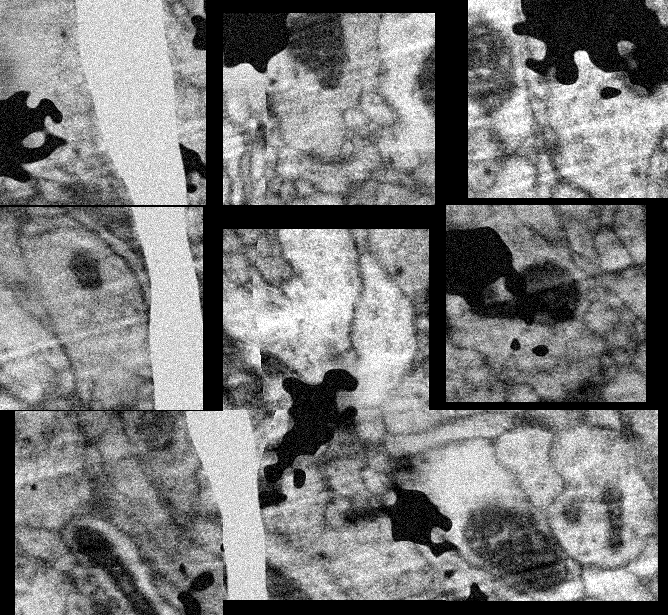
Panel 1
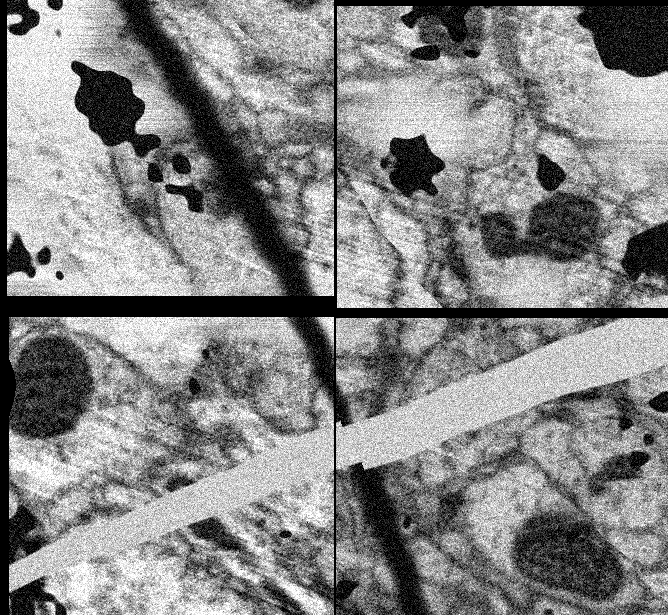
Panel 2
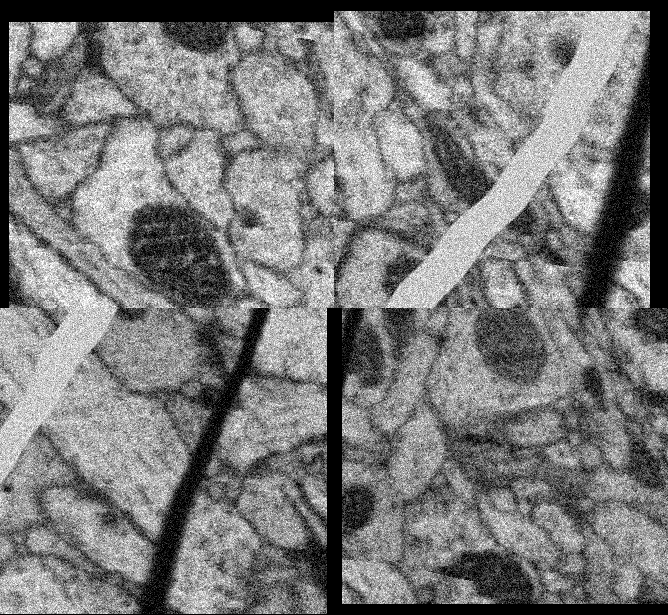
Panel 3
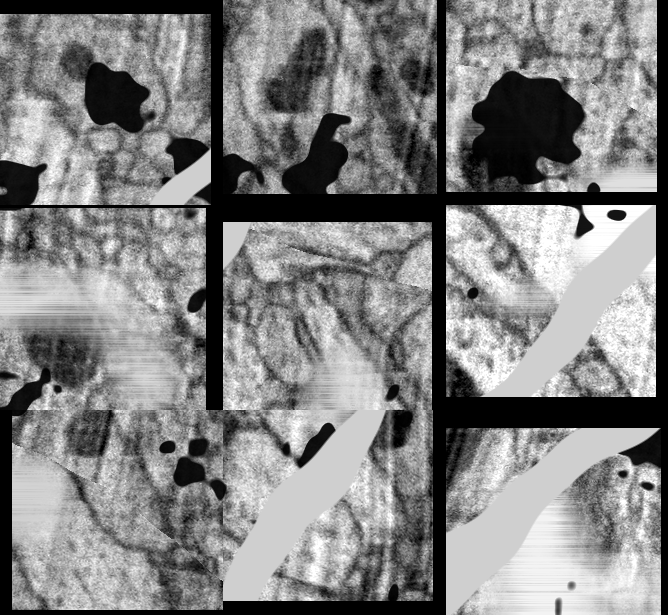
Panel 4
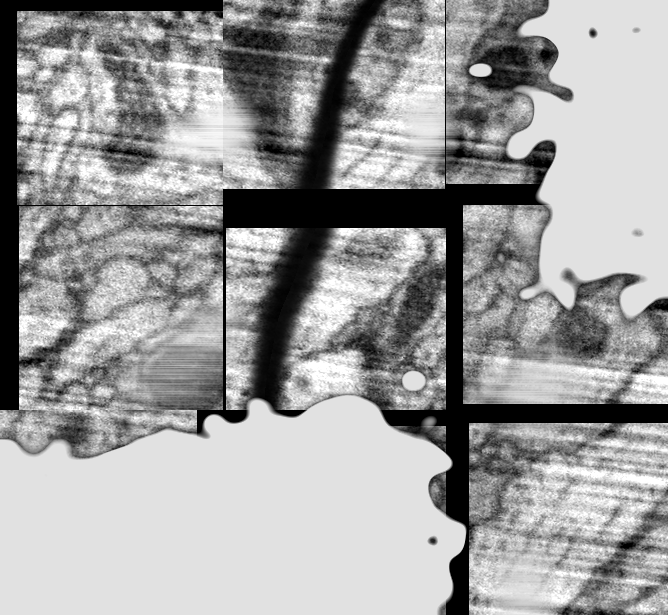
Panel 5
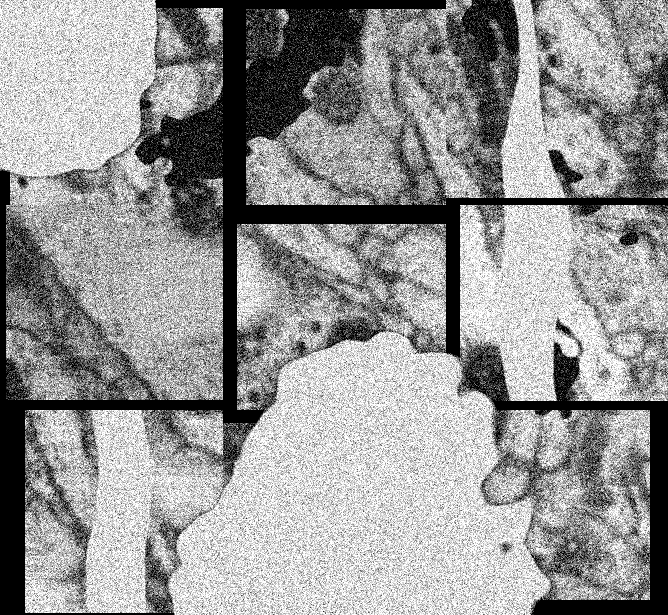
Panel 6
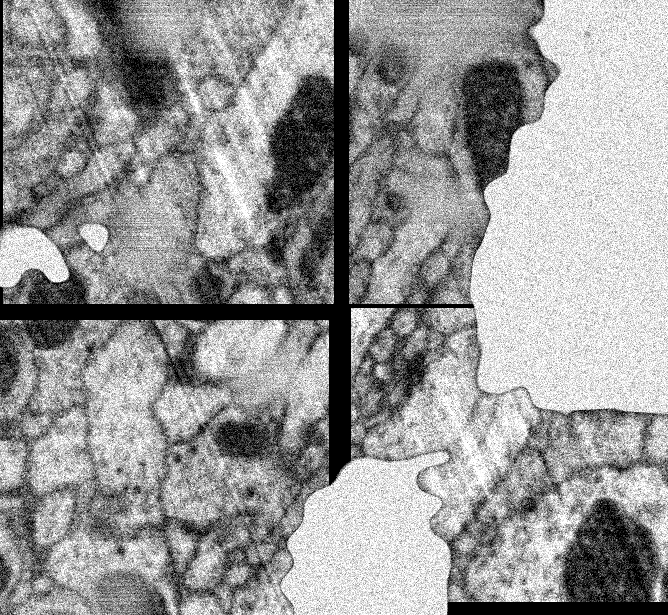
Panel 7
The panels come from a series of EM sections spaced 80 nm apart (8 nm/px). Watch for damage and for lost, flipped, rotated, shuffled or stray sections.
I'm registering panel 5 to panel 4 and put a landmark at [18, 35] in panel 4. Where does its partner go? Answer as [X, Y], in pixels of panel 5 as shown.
[421, 76]

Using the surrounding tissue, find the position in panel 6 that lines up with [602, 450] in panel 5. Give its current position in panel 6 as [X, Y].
[317, 187]

